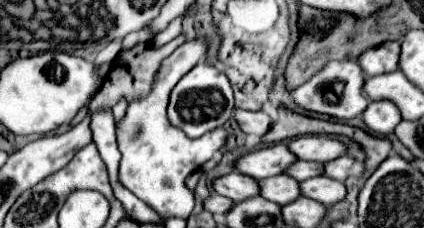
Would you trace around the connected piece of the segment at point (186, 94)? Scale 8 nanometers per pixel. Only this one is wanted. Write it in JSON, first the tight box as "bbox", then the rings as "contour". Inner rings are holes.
{"bbox":[168,63,234,137],"contour":[[[198,63],[192,71],[188,71],[170,95],[168,119],[174,127],[182,129],[188,137],[200,137],[206,131],[212,131],[224,125],[232,117],[234,109],[234,93],[230,81],[224,79],[224,73],[208,63]]]}

